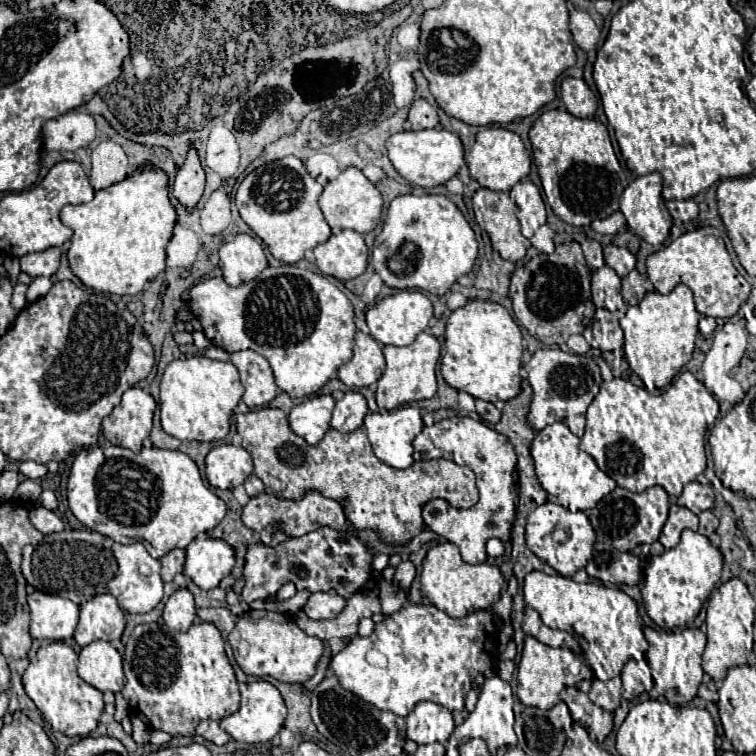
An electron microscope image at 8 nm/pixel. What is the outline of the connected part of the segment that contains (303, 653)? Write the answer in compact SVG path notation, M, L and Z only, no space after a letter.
M247 611L239 617L235 629L227 639L233 647L235 661L243 673L253 677L273 677L283 683L305 683L315 675L317 663L323 655L323 641L303 633L293 617L275 611Z

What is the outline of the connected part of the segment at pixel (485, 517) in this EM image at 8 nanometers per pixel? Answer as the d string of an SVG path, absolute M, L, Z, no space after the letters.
M451 417L431 427L423 427L423 431L413 441L415 461L423 459L449 459L457 465L467 465L477 475L479 501L471 509L423 509L423 521L437 535L455 543L461 551L463 561L467 563L485 563L487 551L485 545L489 539L497 537L503 543L511 539L511 529L515 521L515 501L517 501L517 457L509 439L497 431L493 431L483 421L475 421L471 417Z

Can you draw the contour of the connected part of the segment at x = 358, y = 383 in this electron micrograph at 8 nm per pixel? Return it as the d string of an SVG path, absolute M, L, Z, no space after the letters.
M361 331L355 335L353 343L353 359L339 367L339 379L349 387L369 387L379 381L385 371L385 357L381 353L381 345Z

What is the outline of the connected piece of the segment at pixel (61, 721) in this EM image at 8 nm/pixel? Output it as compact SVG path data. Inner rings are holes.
M65 643L41 645L35 653L35 661L29 663L23 673L23 687L33 699L43 717L51 723L55 731L69 737L87 737L97 729L99 717L103 713L103 693L77 675L77 653Z

